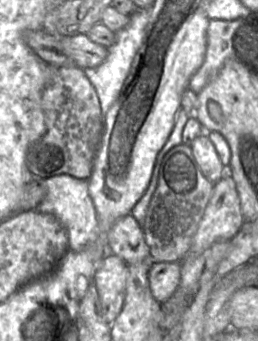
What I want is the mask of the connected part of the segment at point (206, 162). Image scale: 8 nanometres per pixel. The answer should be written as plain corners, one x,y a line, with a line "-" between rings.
204,132
196,137
190,147
204,176
213,184
218,182
224,176
226,167
222,164
208,134

